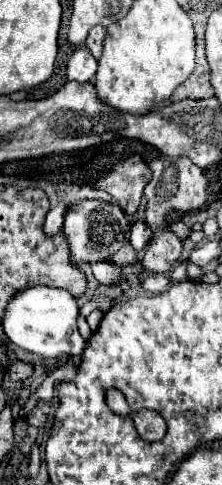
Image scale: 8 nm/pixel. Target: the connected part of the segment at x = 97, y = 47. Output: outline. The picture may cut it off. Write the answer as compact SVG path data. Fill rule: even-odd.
M97 25L97 27L93 27L93 29L89 31L89 37L87 37L87 41L85 41L85 43L87 43L87 47L89 47L89 51L93 53L93 57L95 57L95 59L99 59L99 57L101 57L105 35L107 35L107 29L105 29L105 27L101 27L101 25Z

